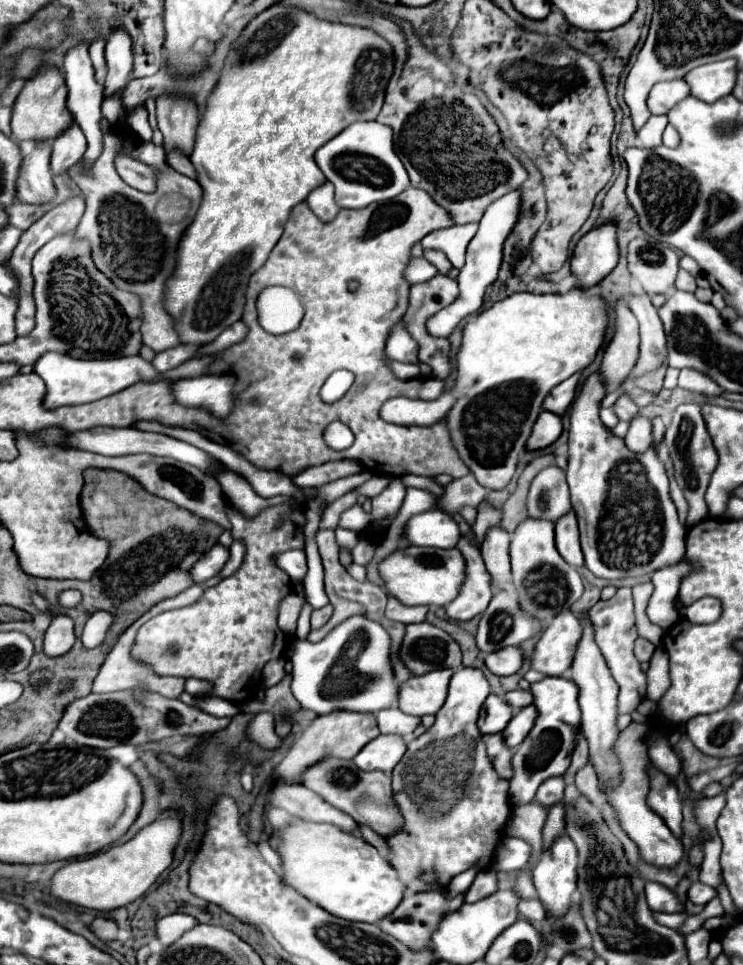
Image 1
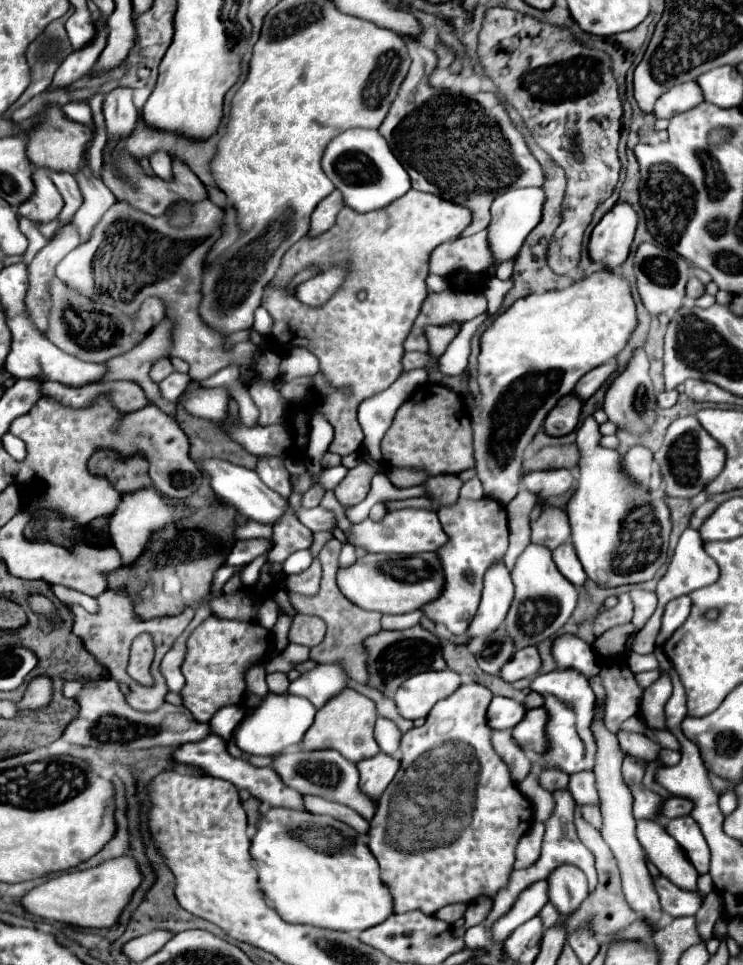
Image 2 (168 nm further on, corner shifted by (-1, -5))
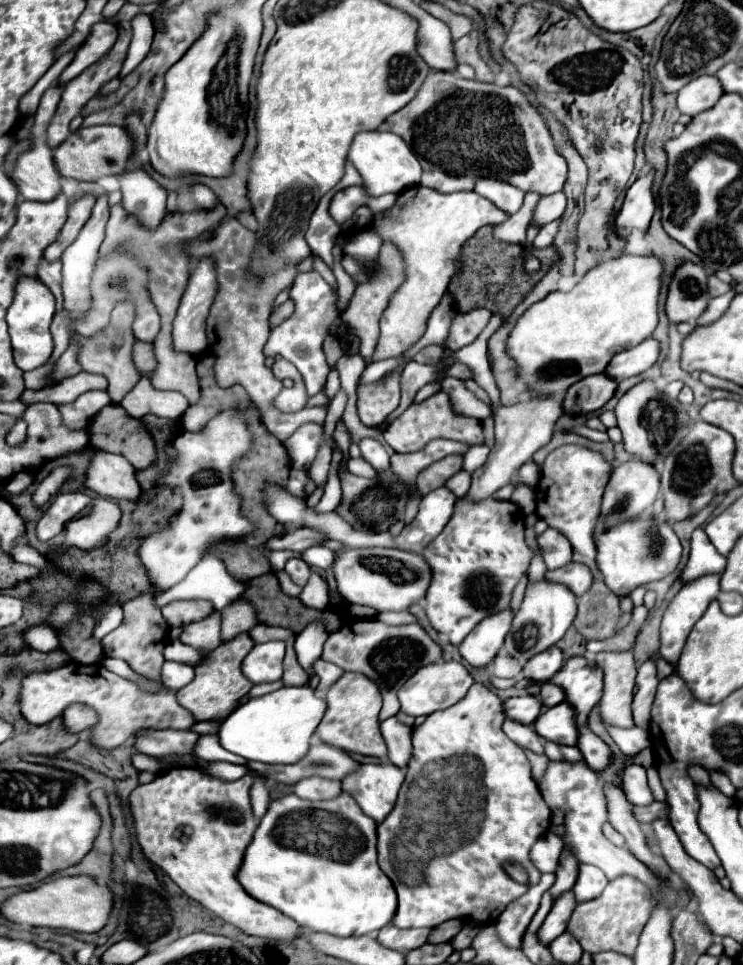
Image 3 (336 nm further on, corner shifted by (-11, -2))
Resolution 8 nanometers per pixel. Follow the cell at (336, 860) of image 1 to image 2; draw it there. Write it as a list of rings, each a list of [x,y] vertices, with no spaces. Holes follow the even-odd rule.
[[[268,808],[258,832],[252,838],[250,850],[254,864],[260,872],[260,886],[270,906],[286,922],[310,922],[328,930],[366,930],[384,922],[392,910],[392,892],[380,878],[380,866],[360,834],[330,816],[316,816],[310,812],[298,812],[288,808]]]

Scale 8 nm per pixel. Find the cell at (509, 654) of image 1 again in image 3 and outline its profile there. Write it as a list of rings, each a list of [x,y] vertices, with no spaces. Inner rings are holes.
[[[550,647],[548,651],[544,651],[544,655],[536,655],[536,659],[530,659],[524,665],[524,677],[538,683],[546,683],[560,671],[562,665],[564,665],[562,651],[558,647]]]

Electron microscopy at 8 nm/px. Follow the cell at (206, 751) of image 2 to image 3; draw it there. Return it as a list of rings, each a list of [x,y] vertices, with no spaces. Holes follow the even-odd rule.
[[[146,729],[134,735],[134,749],[144,755],[164,757],[164,755],[190,755],[192,745],[198,735],[192,731],[176,731],[176,729]]]

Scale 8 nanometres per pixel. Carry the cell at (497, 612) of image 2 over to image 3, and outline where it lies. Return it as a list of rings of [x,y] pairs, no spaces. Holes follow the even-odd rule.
[[[510,609],[480,621],[458,647],[462,659],[472,667],[490,665],[504,645],[504,637],[510,631],[510,623],[512,623]]]

